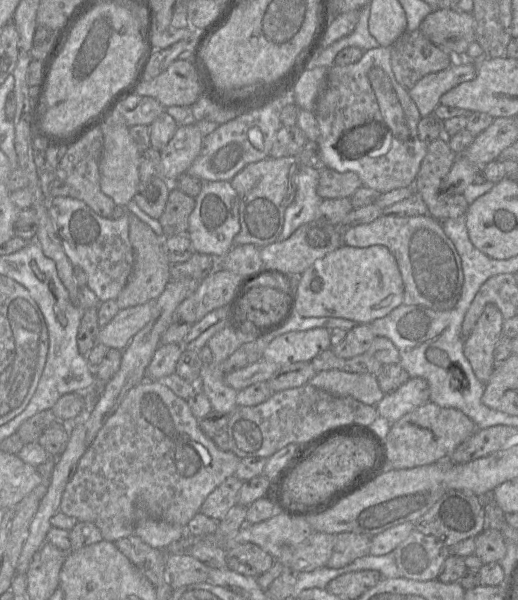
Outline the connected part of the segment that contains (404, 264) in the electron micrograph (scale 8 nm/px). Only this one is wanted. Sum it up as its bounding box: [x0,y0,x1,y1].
[342,215,464,311]

